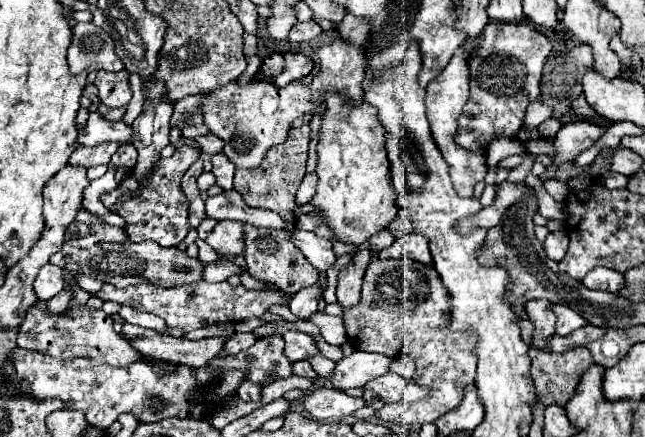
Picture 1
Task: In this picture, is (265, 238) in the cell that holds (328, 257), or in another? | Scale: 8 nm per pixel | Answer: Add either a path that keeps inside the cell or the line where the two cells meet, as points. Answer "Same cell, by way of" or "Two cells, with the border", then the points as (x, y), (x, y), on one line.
Two cells, with the border (289, 232), (292, 243), (295, 243), (296, 247), (302, 250), (305, 258), (321, 272)

